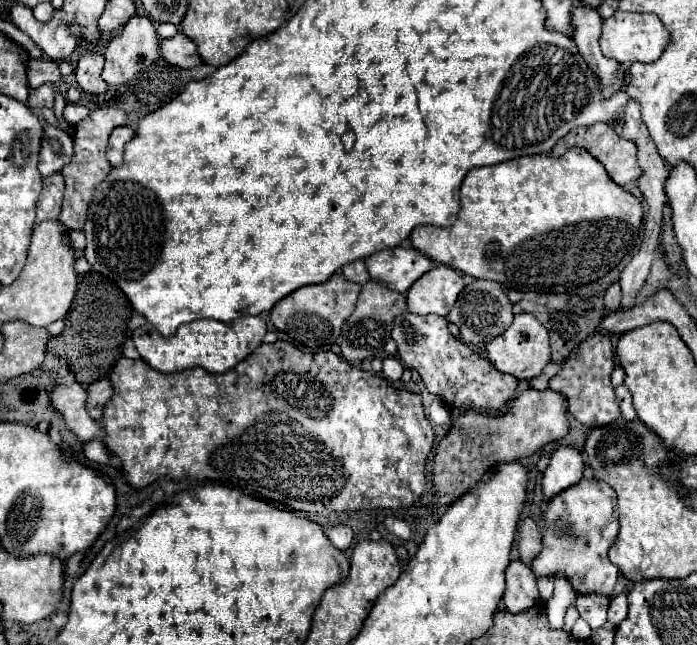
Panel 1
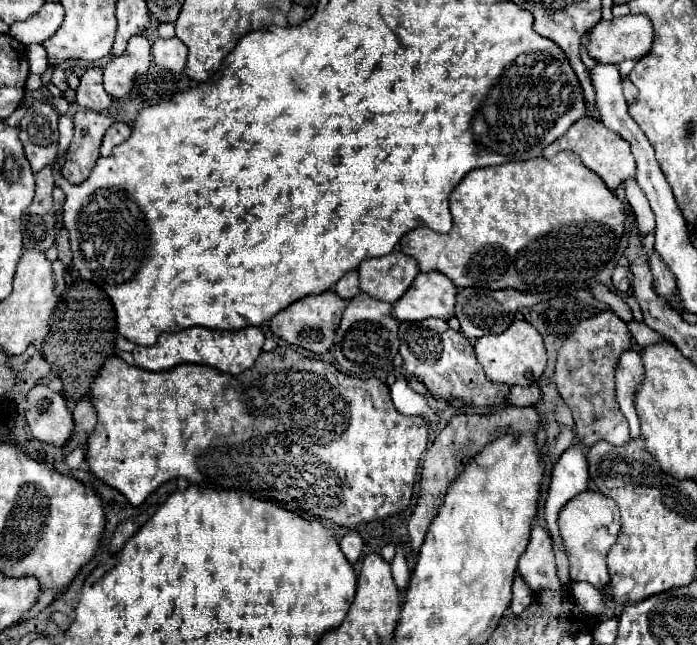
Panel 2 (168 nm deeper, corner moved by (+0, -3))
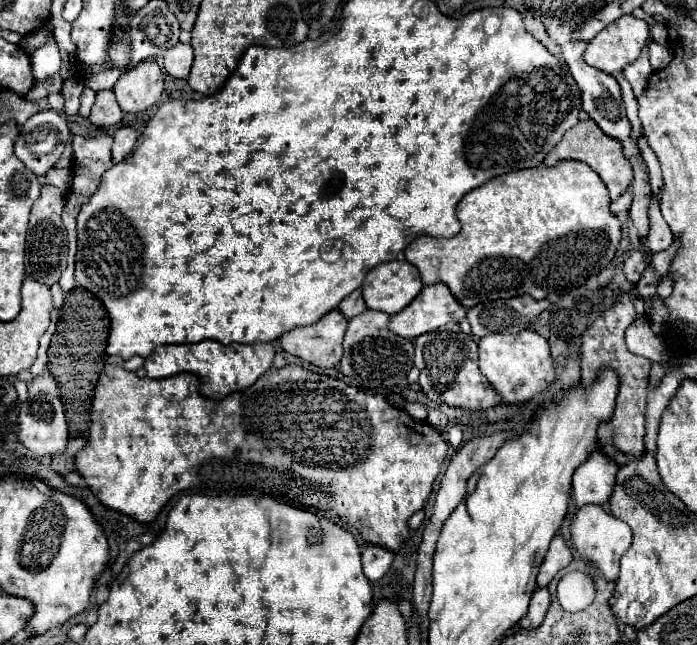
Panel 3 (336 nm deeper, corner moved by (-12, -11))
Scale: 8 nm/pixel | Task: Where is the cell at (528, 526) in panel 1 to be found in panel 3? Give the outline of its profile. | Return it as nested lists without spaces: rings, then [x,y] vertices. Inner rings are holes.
[[[556,535],[550,543],[550,549],[540,565],[540,571],[538,571],[538,587],[546,587],[554,575],[564,569],[568,563],[572,561],[572,553],[570,553],[570,547],[564,543],[564,539],[560,535]]]

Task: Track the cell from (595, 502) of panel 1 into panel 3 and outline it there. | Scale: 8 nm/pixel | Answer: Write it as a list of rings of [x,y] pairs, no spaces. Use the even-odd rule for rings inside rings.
[[[584,505],[574,515],[570,525],[571,546],[588,563],[598,567],[598,571],[608,579],[616,581],[620,571],[620,557],[626,553],[632,542],[632,529],[616,519],[612,513],[604,511],[600,505]]]

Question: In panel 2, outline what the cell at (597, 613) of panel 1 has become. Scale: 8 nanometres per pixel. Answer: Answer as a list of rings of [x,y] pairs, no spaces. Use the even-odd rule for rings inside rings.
[[[572,583],[572,595],[576,597],[576,601],[580,603],[580,607],[586,613],[600,617],[602,607],[604,607],[604,597],[596,587],[592,587],[588,583]]]

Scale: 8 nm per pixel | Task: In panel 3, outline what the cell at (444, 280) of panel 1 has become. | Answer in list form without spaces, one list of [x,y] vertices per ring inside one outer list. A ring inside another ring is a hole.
[[[426,285],[418,297],[400,313],[392,315],[390,331],[404,339],[414,339],[422,333],[434,331],[444,323],[460,323],[466,317],[466,309],[448,291],[448,285]]]

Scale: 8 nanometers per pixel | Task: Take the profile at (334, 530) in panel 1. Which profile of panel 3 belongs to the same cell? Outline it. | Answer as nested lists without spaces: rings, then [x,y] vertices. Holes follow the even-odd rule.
[[[366,545],[362,549],[362,567],[364,575],[370,581],[378,581],[390,567],[394,559],[394,553],[390,549],[384,549],[380,545]]]

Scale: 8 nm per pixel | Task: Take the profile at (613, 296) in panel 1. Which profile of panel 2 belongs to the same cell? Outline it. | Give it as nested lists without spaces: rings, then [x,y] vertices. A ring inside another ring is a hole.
[[[616,265],[614,273],[612,273],[612,283],[614,283],[614,289],[618,293],[626,293],[628,291],[628,269],[624,265]]]

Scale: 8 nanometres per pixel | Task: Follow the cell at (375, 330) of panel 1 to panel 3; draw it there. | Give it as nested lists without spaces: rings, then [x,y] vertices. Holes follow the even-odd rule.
[[[366,309],[364,313],[356,315],[348,323],[348,331],[344,337],[344,355],[340,361],[340,371],[350,385],[360,387],[366,393],[378,393],[384,397],[394,395],[400,385],[406,383],[406,375],[414,367],[412,341],[388,331],[388,323],[390,315],[382,311]]]

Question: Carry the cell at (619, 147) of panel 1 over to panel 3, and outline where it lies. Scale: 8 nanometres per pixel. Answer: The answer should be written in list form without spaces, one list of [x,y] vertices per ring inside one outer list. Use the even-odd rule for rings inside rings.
[[[592,119],[580,121],[574,129],[570,129],[568,135],[564,135],[564,139],[548,153],[548,157],[544,159],[544,163],[552,167],[552,165],[556,165],[562,159],[576,159],[576,161],[588,163],[600,175],[600,179],[606,183],[612,201],[618,199],[632,185],[632,179],[634,179],[634,171],[632,171],[630,161],[624,155],[622,143],[618,139],[608,137]]]

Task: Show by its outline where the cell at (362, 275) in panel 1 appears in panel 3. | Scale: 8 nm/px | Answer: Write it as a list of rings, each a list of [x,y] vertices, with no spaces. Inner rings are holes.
[[[360,289],[352,291],[352,295],[348,295],[348,297],[338,305],[338,309],[340,309],[348,319],[352,319],[352,317],[356,317],[358,313],[362,313],[362,311],[366,309],[366,303],[364,303],[364,297],[362,297],[362,291],[360,291]]]

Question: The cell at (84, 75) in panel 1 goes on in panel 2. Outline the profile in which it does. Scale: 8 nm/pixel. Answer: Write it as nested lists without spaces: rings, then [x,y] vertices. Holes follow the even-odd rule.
[[[100,67],[86,69],[86,73],[80,77],[80,87],[76,91],[76,103],[92,111],[94,109],[104,111],[110,107],[112,97],[102,87],[102,69]]]

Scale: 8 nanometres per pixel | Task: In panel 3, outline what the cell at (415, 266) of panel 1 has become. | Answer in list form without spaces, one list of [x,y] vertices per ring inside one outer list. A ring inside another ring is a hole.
[[[388,261],[368,271],[362,293],[370,309],[380,309],[390,315],[400,313],[420,293],[422,279],[418,269],[404,261]]]

